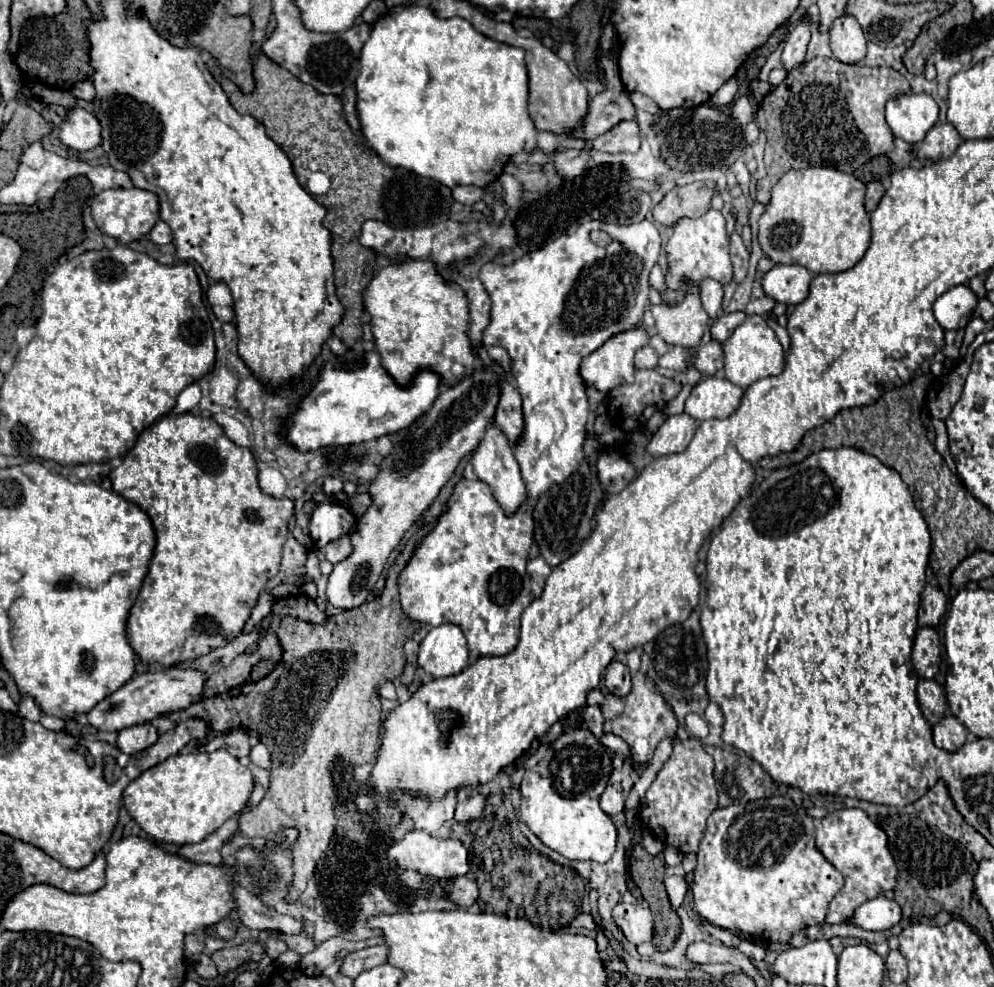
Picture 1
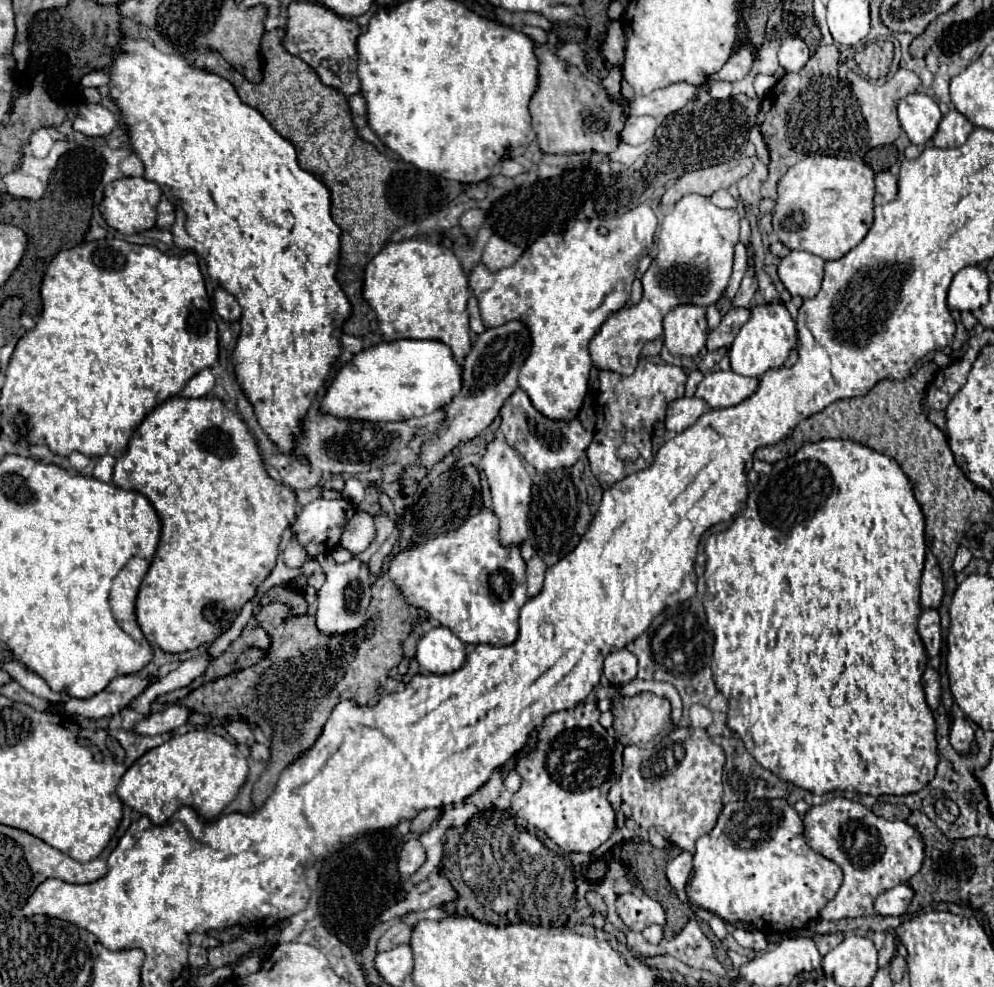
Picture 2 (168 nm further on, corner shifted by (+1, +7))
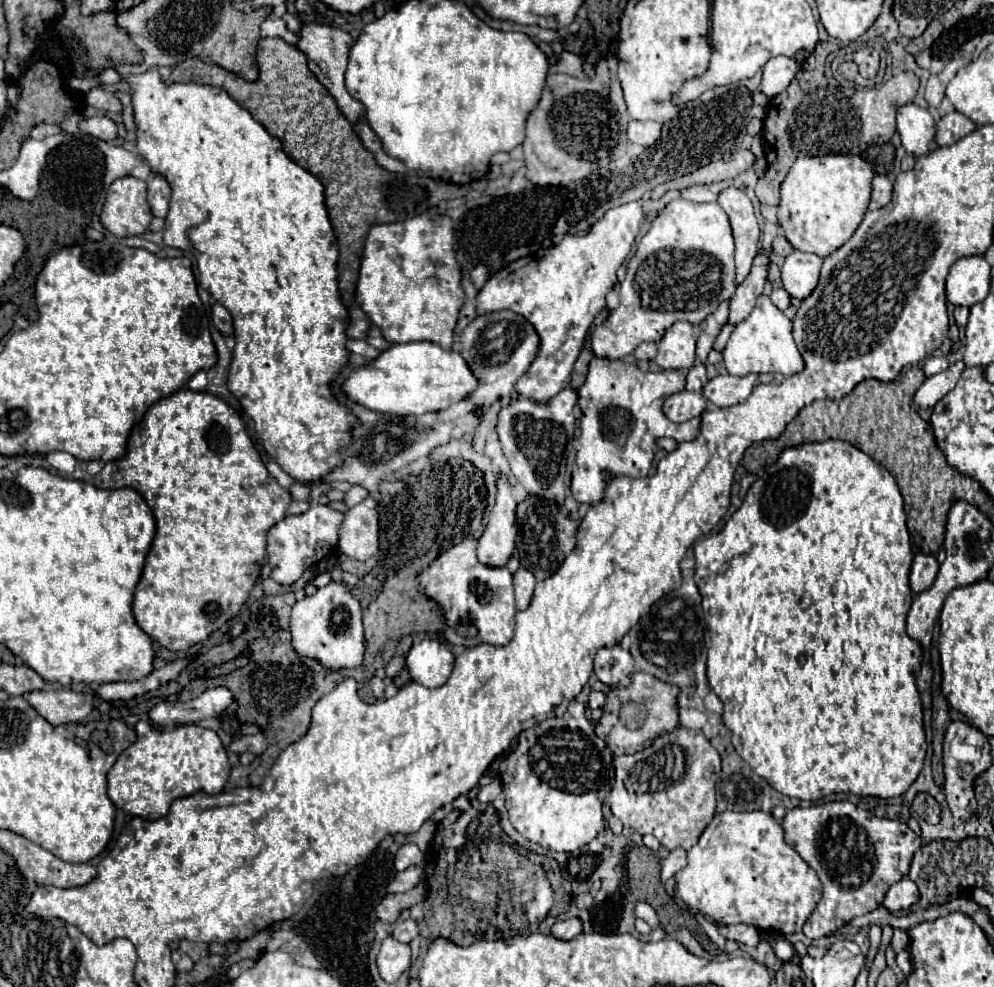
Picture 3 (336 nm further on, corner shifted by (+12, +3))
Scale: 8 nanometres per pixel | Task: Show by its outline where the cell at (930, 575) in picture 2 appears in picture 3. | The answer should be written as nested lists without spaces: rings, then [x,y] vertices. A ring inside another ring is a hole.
[[[915,555],[913,565],[911,565],[911,591],[913,595],[919,595],[935,583],[939,571],[939,563],[933,555]]]

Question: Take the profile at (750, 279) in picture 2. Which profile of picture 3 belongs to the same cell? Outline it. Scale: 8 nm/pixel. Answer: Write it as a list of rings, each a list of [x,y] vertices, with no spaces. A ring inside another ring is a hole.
[[[727,187],[719,195],[719,205],[729,215],[729,223],[733,229],[735,239],[735,285],[741,285],[751,271],[751,261],[757,253],[757,241],[759,241],[759,225],[753,215],[753,205],[749,197],[735,189]]]

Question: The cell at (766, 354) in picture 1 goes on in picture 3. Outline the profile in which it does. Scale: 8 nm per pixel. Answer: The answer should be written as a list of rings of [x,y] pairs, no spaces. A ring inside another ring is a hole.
[[[761,295],[757,299],[753,313],[747,319],[743,319],[731,333],[729,343],[723,351],[723,363],[727,367],[727,373],[735,377],[743,377],[749,373],[793,375],[805,367],[803,357],[791,337],[791,321],[783,315],[783,311],[779,311],[771,303],[767,295]]]

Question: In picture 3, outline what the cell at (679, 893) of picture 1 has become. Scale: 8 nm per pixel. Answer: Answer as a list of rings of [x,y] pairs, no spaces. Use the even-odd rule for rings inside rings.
[[[675,849],[667,855],[667,859],[663,859],[661,865],[661,881],[665,883],[667,879],[671,879],[675,873],[679,873],[683,867],[687,865],[687,855],[685,849]]]

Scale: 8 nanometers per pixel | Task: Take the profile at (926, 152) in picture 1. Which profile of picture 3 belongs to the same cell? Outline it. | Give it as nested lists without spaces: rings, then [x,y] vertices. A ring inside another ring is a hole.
[[[953,111],[949,115],[943,115],[937,123],[935,129],[935,143],[939,147],[947,147],[953,145],[955,141],[959,141],[961,137],[965,137],[967,133],[971,133],[975,129],[975,123],[971,119],[967,119],[965,115]]]

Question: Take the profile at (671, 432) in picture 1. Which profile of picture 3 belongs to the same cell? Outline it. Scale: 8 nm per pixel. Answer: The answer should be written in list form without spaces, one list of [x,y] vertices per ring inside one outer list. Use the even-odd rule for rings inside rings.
[[[679,391],[663,403],[663,413],[669,421],[683,423],[683,421],[689,421],[693,417],[699,417],[705,407],[707,407],[707,401],[703,399],[701,393]]]

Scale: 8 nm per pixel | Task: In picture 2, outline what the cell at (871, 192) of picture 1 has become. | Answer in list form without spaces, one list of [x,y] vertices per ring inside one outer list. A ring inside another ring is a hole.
[[[880,171],[876,175],[876,197],[874,197],[874,203],[876,205],[884,205],[884,203],[890,203],[896,199],[896,193],[898,193],[898,179],[890,173],[890,171]]]

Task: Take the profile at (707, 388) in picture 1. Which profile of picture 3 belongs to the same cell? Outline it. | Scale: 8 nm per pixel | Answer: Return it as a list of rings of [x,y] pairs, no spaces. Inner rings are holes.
[[[717,375],[707,381],[703,387],[703,397],[713,403],[715,407],[731,407],[747,401],[753,387],[759,383],[771,383],[773,375],[745,375],[745,377],[733,377],[733,375]]]

